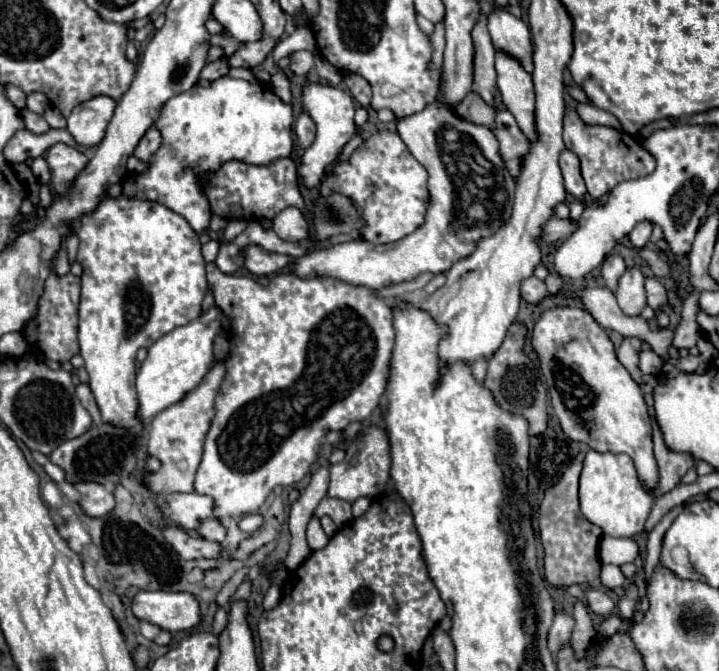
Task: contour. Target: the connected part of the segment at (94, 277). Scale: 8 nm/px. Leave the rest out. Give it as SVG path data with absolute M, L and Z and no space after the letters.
M105 197L99 201L99 205L95 207L95 211L85 213L79 221L77 227L77 235L79 235L79 253L77 253L77 261L83 267L83 275L81 275L81 301L79 301L79 345L81 345L81 357L85 359L85 369L89 373L89 387L95 395L95 401L99 405L99 411L103 415L105 421L123 425L123 427L131 427L137 435L143 433L143 425L137 419L137 395L135 395L135 355L141 347L151 347L157 339L161 339L163 335L167 335L169 331L187 325L191 321L195 321L201 315L201 303L203 297L207 293L207 279L205 279L205 259L201 255L201 243L199 243L199 235L193 231L193 227L189 227L187 219L177 215L175 211L169 211L165 205L161 203L153 203L147 199L137 199L137 197Z

